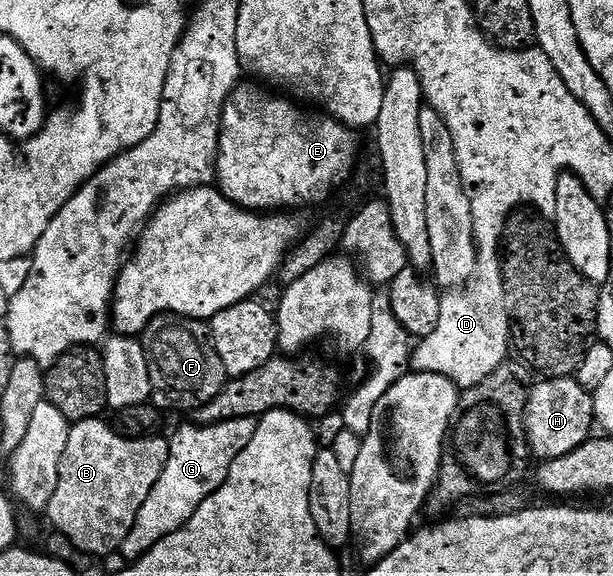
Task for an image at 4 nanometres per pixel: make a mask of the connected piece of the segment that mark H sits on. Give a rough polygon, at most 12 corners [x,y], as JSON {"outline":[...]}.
{"outline":[[575,376],[528,390],[531,456],[568,455],[593,436],[593,394]]}

